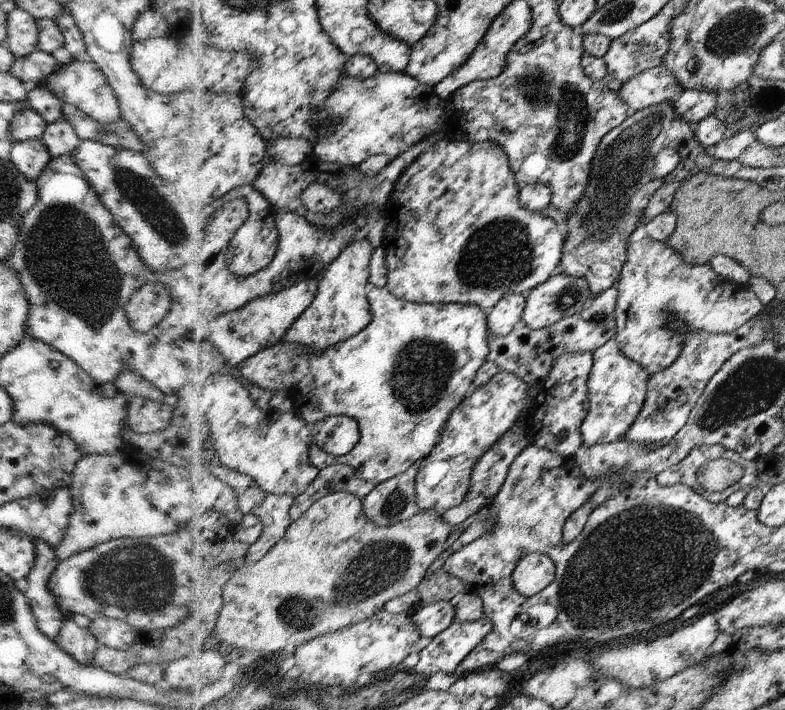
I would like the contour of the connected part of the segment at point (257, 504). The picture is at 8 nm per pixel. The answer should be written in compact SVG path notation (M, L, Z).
M218 464L217 468L215 471L217 478L224 479L225 483L231 484L240 494L240 511L244 512L244 515L256 514L264 526L262 536L252 540L246 560L247 564L260 562L287 535L288 529L293 525L291 510L297 497L290 494L266 492L257 484L255 478L233 471L226 465Z

